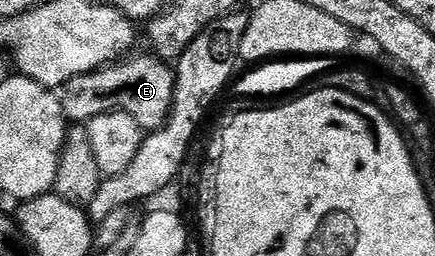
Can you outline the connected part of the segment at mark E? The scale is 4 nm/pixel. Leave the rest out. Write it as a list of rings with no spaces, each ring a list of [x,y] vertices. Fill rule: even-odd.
[[[146,53],[147,55],[135,55],[132,54],[130,57],[124,57],[114,65],[108,65],[105,67],[98,67],[96,71],[90,71],[84,75],[75,75],[68,81],[61,89],[61,102],[63,104],[63,117],[67,120],[68,124],[71,125],[85,125],[93,117],[98,115],[104,115],[110,111],[124,111],[129,113],[129,117],[133,117],[133,121],[137,121],[137,125],[142,127],[144,132],[150,133],[157,127],[162,127],[167,122],[167,115],[171,112],[171,101],[173,99],[173,93],[175,92],[175,72],[164,60],[156,57],[154,54]]]

